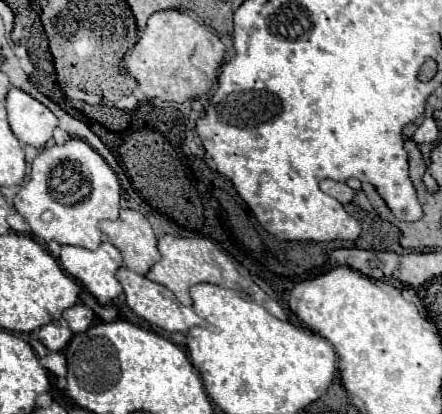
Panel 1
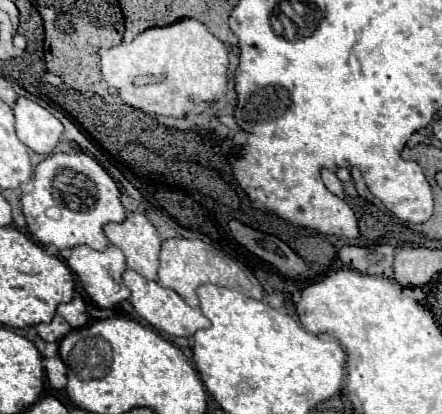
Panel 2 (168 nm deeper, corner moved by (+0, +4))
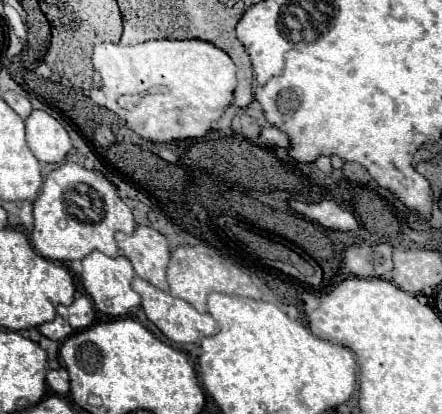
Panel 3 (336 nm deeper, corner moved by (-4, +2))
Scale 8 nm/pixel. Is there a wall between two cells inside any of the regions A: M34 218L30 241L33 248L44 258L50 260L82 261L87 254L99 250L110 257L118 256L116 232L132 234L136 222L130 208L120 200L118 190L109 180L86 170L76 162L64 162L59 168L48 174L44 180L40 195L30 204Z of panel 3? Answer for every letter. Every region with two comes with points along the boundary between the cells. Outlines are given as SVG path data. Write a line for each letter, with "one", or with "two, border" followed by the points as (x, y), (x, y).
A: one

